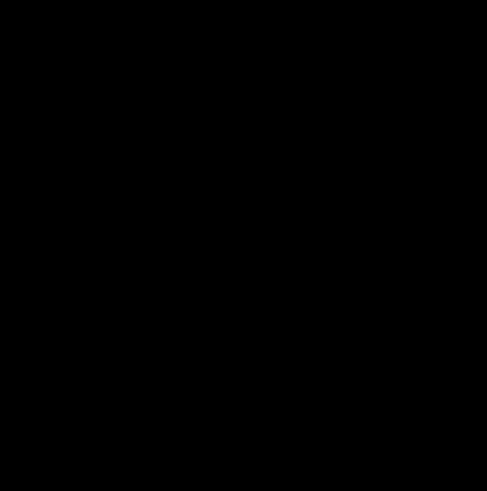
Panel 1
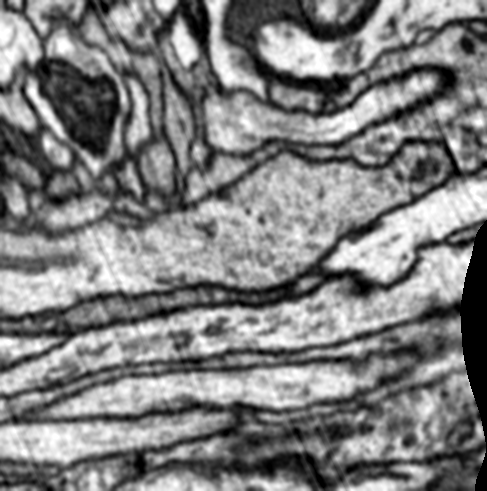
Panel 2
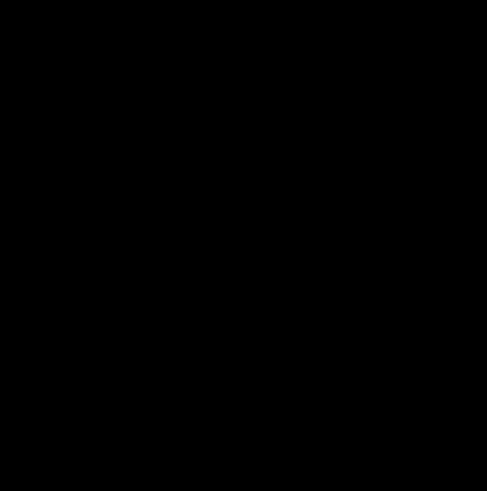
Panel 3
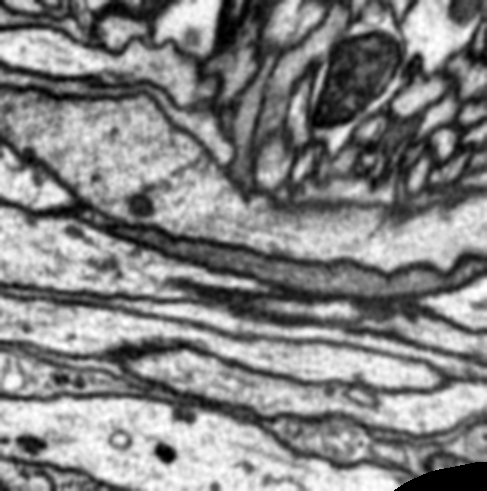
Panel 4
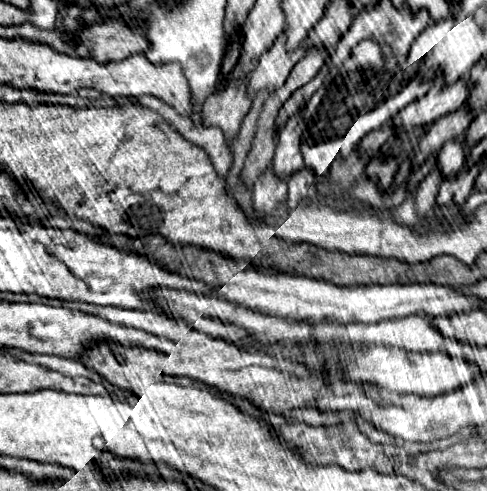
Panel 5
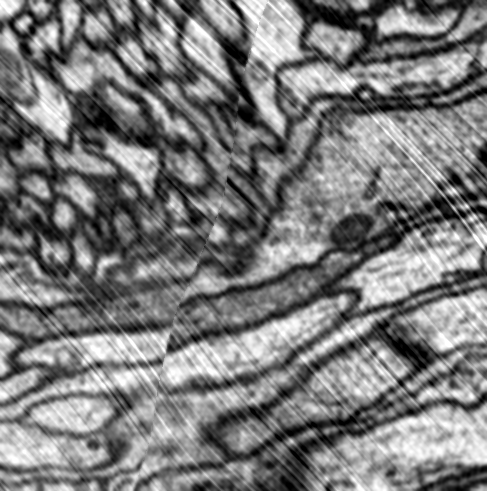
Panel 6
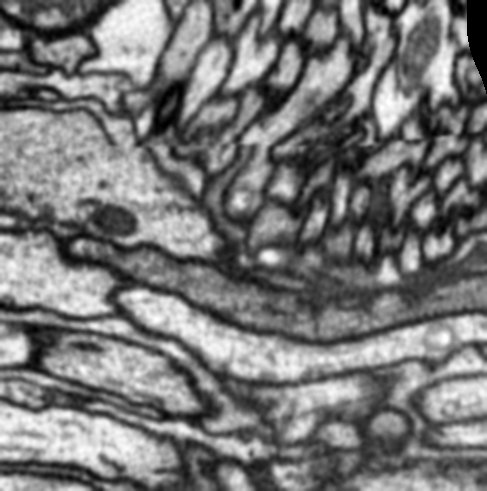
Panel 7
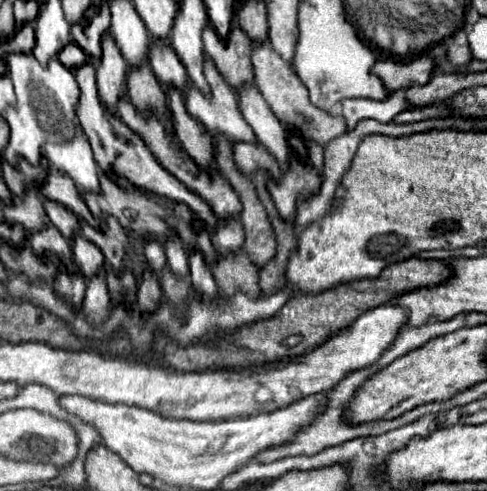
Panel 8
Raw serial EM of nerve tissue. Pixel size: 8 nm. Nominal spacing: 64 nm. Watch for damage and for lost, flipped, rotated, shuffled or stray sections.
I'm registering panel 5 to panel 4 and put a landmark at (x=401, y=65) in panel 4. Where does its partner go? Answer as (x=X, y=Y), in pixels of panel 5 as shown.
(x=431, y=58)

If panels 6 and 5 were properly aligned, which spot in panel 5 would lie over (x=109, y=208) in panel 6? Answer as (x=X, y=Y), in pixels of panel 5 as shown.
(x=388, y=172)

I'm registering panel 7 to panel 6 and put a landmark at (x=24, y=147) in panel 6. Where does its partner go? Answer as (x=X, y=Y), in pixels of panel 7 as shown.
(x=428, y=121)

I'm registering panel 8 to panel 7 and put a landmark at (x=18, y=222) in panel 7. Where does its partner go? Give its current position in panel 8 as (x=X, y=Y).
(x=472, y=245)

